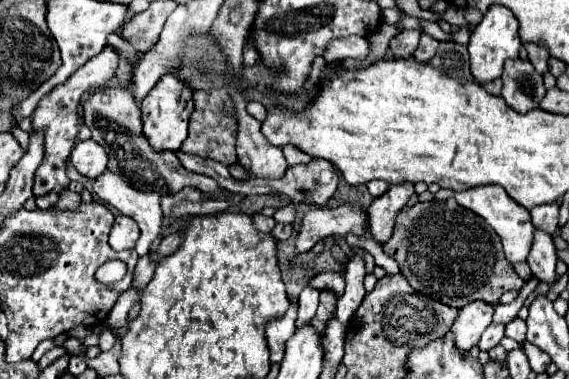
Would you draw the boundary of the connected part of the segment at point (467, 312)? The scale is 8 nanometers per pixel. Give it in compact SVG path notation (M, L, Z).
M483 301L469 303L459 311L459 317L455 319L451 333L455 335L455 347L461 353L467 353L471 347L477 345L481 339L481 333L491 325L493 307Z

